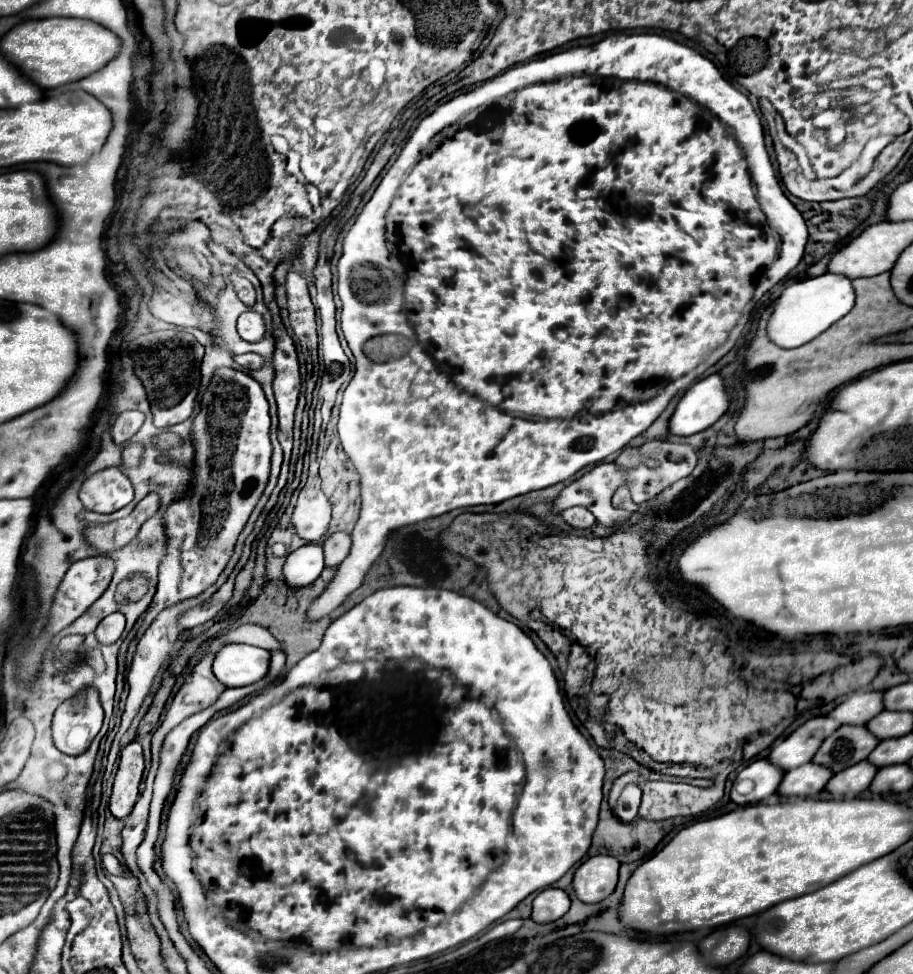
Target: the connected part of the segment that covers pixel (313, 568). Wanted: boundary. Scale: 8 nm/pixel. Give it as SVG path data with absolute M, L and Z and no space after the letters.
M304 544L290 552L282 566L284 582L290 588L310 586L324 570L324 552L320 544Z

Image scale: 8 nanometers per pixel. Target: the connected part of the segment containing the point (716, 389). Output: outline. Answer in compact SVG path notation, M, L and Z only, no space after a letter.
M712 374L694 382L668 422L668 432L676 436L692 436L712 426L728 410L728 394L720 376Z

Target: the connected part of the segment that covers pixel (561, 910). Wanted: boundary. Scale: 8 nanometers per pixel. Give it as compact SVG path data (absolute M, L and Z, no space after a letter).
M560 888L542 890L532 902L532 920L534 922L554 922L562 918L570 908L570 898Z

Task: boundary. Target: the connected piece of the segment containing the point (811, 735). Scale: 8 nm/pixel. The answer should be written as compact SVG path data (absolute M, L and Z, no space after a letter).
M826 716L820 718L812 718L808 722L804 722L800 728L796 728L788 738L780 740L768 760L778 766L780 770L788 772L792 768L798 768L806 762L810 762L816 754L816 750L820 748L820 744L834 732L836 728L828 722Z

